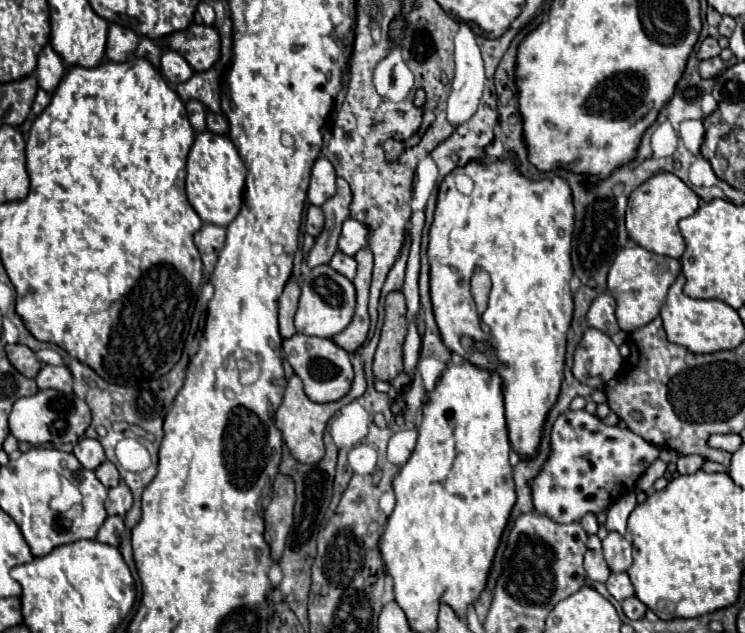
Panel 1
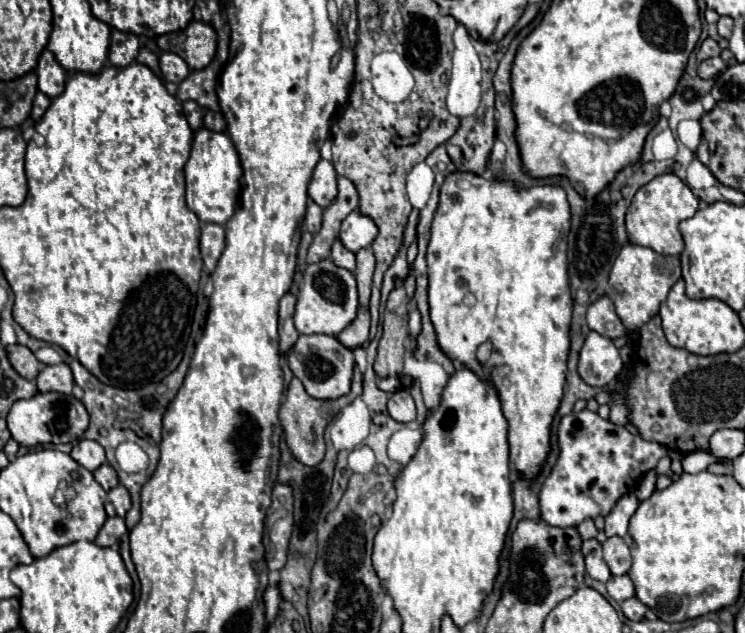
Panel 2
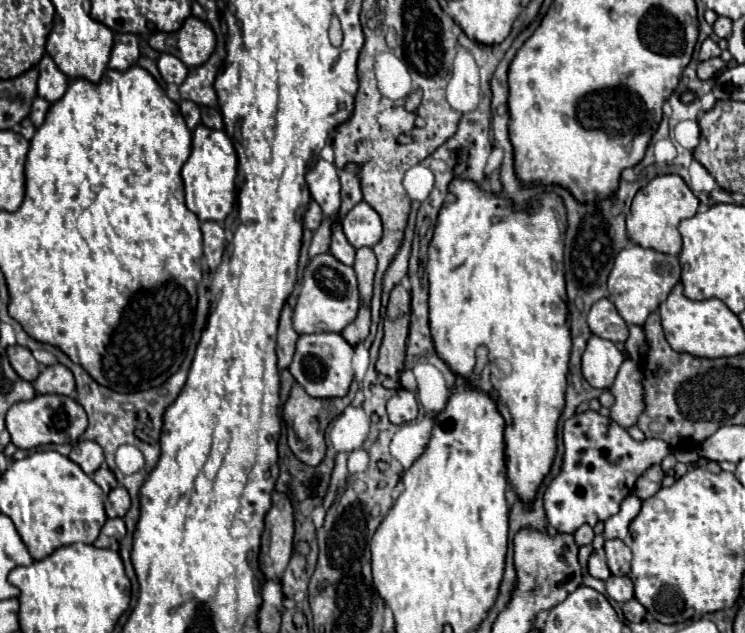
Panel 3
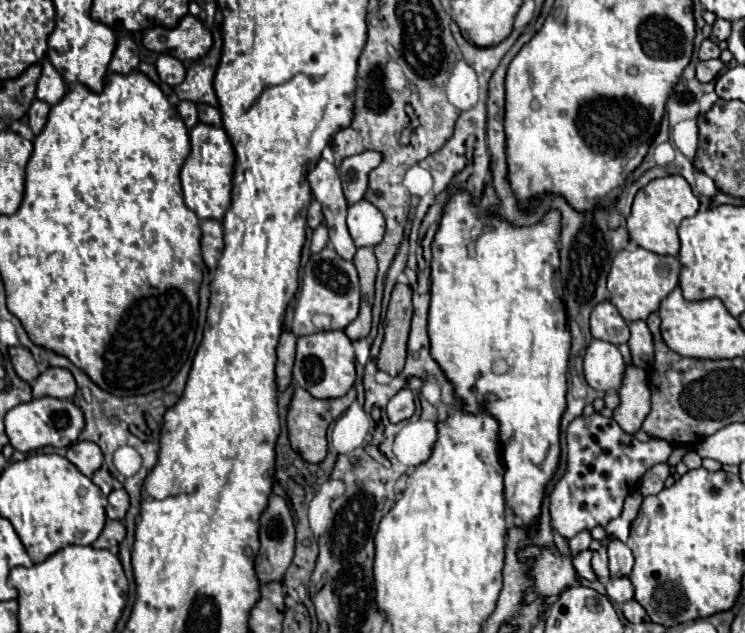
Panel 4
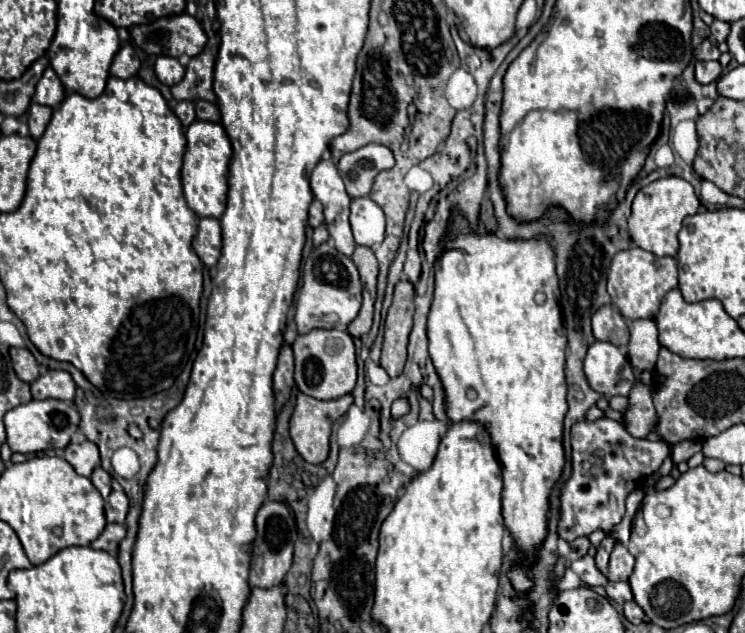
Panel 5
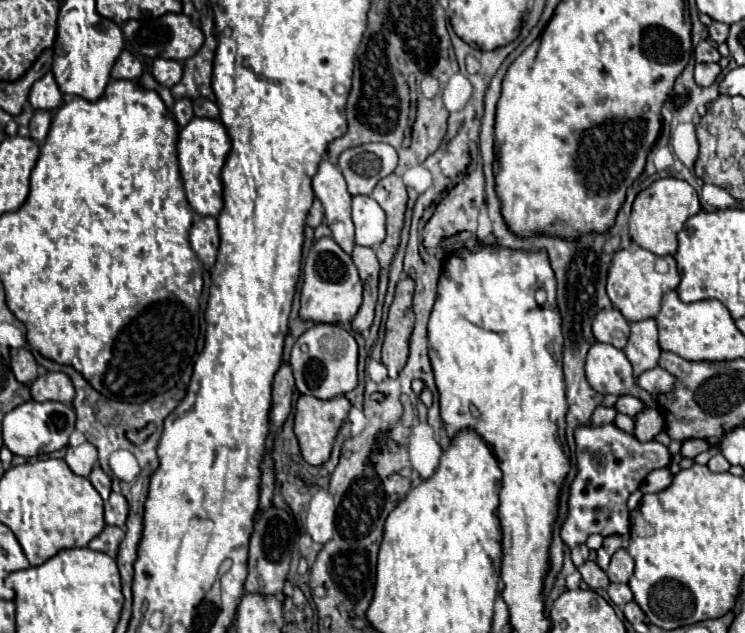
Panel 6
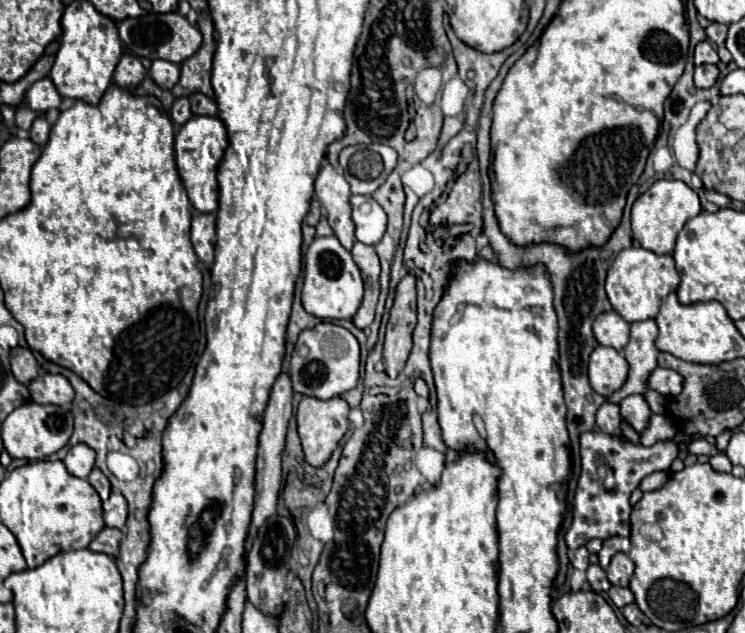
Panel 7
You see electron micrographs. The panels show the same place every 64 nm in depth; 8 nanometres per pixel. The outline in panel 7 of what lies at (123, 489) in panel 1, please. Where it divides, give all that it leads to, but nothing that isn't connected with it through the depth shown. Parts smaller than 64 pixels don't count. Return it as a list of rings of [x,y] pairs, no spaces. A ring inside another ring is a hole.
[[[112,492],[110,498],[104,502],[104,520],[106,520],[106,526],[124,528],[126,514],[128,514],[128,506],[126,506],[124,496],[120,492]]]

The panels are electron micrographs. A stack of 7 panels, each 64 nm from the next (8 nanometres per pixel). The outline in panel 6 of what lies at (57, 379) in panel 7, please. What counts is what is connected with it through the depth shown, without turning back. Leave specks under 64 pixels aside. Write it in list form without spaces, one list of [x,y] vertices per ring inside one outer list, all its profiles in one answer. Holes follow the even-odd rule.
[[[46,372],[38,376],[30,384],[30,392],[36,402],[52,400],[52,402],[70,404],[74,398],[74,386],[64,372]]]

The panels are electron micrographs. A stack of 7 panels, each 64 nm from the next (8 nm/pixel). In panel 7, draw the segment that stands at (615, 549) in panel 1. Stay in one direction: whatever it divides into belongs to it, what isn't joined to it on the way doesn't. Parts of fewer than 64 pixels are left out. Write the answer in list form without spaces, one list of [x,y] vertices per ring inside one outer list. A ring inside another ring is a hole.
[[[618,552],[612,558],[612,562],[610,562],[608,570],[606,570],[606,576],[608,576],[610,584],[612,586],[622,586],[622,588],[628,586],[632,574],[634,574],[634,564],[632,564],[632,560],[624,552]]]

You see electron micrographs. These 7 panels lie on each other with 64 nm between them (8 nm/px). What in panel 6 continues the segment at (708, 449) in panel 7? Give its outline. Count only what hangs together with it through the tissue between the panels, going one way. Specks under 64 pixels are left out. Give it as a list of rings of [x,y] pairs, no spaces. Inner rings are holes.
[[[692,438],[692,440],[684,442],[684,446],[682,446],[682,456],[694,458],[694,456],[698,456],[700,452],[706,452],[708,448],[710,448],[710,444],[708,444],[706,440],[696,440],[696,438]]]

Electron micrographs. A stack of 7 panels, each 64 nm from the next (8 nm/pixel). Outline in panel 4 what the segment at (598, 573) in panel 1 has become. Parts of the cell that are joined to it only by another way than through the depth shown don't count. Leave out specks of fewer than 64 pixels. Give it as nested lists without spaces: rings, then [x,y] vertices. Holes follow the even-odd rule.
[[[604,540],[602,546],[592,556],[592,568],[594,568],[594,572],[596,572],[596,576],[598,576],[598,580],[602,584],[606,584],[610,580],[610,576],[608,576],[608,554],[606,554],[606,548],[608,548],[608,544]]]

